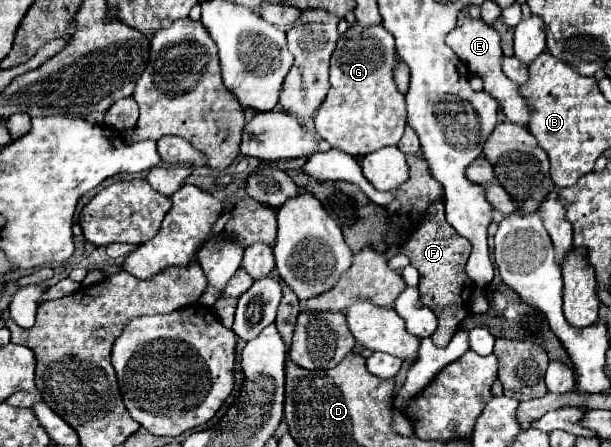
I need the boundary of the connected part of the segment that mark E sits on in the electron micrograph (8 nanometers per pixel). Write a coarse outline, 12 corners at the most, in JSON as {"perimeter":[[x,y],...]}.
{"perimeter":[[470,19],[446,45],[484,81],[510,121],[530,123],[518,83],[502,71],[500,35]]}

